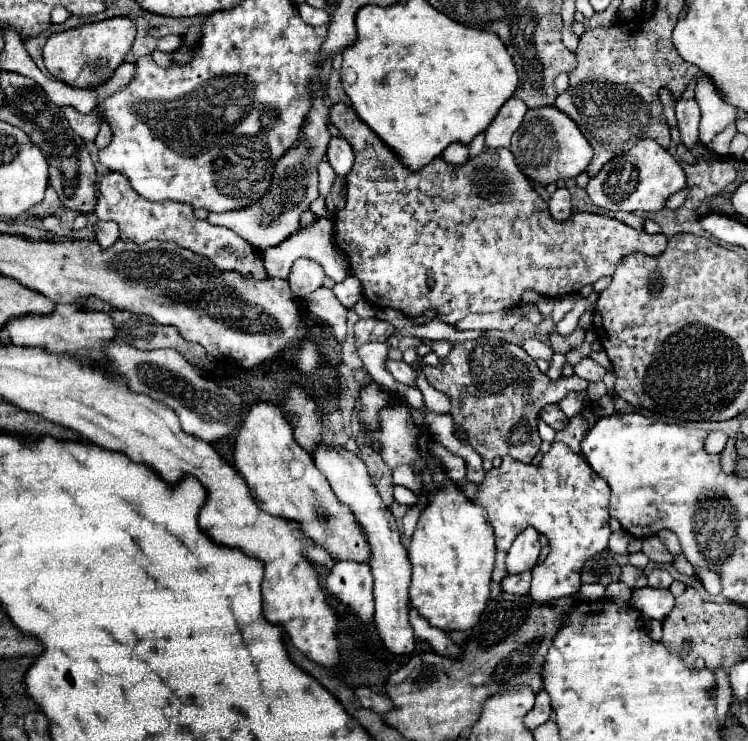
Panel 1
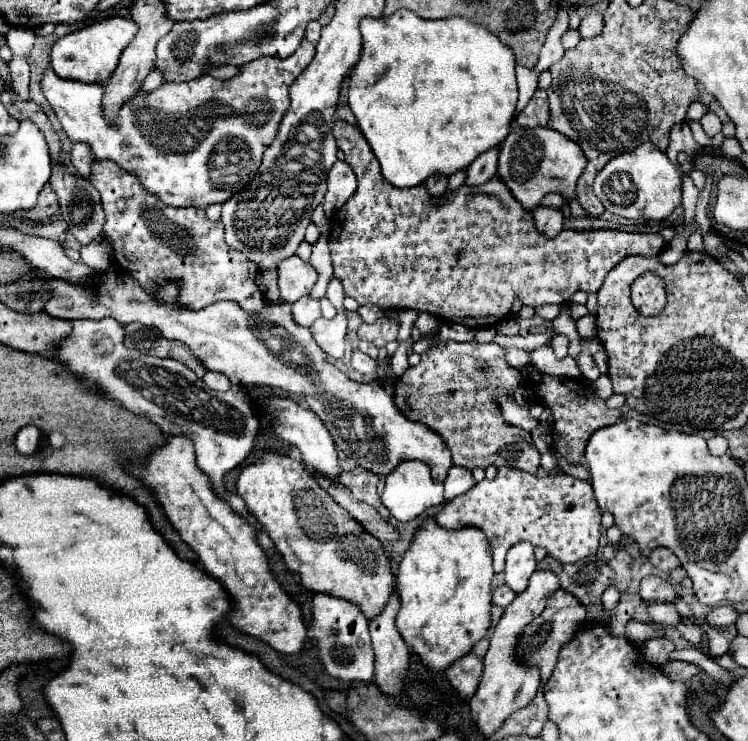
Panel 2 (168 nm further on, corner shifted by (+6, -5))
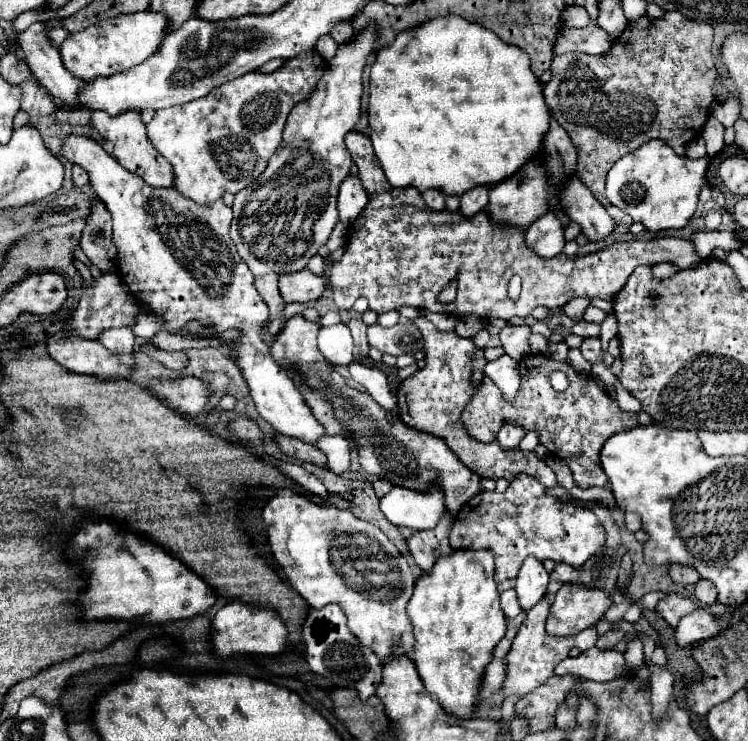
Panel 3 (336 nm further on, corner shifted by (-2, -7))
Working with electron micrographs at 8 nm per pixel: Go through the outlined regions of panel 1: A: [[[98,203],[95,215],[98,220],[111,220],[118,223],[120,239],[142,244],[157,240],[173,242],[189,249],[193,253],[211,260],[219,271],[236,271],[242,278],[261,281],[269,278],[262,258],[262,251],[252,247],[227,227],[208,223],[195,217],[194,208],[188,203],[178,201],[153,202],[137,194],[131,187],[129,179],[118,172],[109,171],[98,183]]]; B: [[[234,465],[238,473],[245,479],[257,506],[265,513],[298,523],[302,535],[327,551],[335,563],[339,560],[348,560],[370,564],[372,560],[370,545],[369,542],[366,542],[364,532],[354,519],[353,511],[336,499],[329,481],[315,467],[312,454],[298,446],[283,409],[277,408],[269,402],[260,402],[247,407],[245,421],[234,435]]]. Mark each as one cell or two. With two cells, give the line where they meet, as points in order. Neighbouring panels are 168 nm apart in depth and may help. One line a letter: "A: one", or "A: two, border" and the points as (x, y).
A: one
B: one

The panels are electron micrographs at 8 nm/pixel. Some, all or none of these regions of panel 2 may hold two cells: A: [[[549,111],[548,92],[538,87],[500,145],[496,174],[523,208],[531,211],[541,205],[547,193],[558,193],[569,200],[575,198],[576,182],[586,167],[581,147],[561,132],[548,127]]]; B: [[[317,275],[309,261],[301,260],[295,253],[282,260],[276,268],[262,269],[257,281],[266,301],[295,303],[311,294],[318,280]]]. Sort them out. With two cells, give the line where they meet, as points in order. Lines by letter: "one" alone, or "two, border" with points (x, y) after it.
A: two, border (516, 123), (528, 127), (547, 126)
B: two, border (278, 267), (277, 285), (280, 300)

